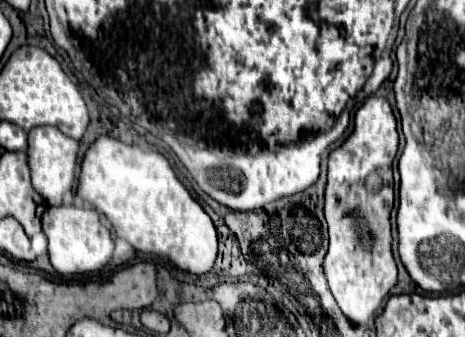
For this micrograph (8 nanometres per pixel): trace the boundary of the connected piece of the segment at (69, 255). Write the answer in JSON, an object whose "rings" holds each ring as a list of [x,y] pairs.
{"rings":[[[74,205],[48,207],[42,215],[42,229],[48,237],[50,263],[62,275],[100,271],[110,263],[114,255],[114,239],[110,231],[100,223],[100,217],[94,209],[82,209]]]}

